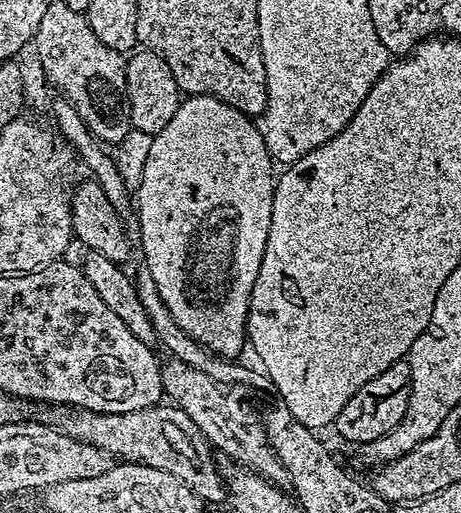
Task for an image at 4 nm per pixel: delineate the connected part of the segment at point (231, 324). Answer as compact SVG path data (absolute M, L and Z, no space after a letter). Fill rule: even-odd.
M196 94L179 101L176 116L168 120L168 128L153 135L147 163L144 165L143 179L136 191L136 213L138 227L142 233L140 249L144 265L152 272L152 280L156 280L156 288L160 300L168 304L168 312L172 312L172 320L184 332L206 350L227 360L237 359L242 345L247 345L246 317L252 296L252 284L256 284L256 272L260 272L260 260L264 260L264 248L268 244L268 228L272 228L272 204L274 203L274 183L276 166L272 161L268 148L264 148L264 140L260 136L257 125L247 115L236 108L224 104L207 94Z

